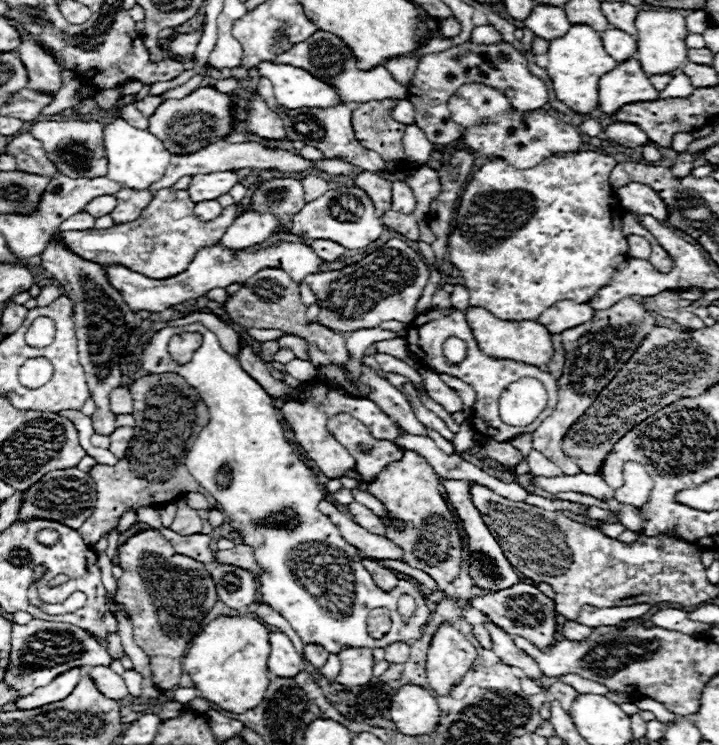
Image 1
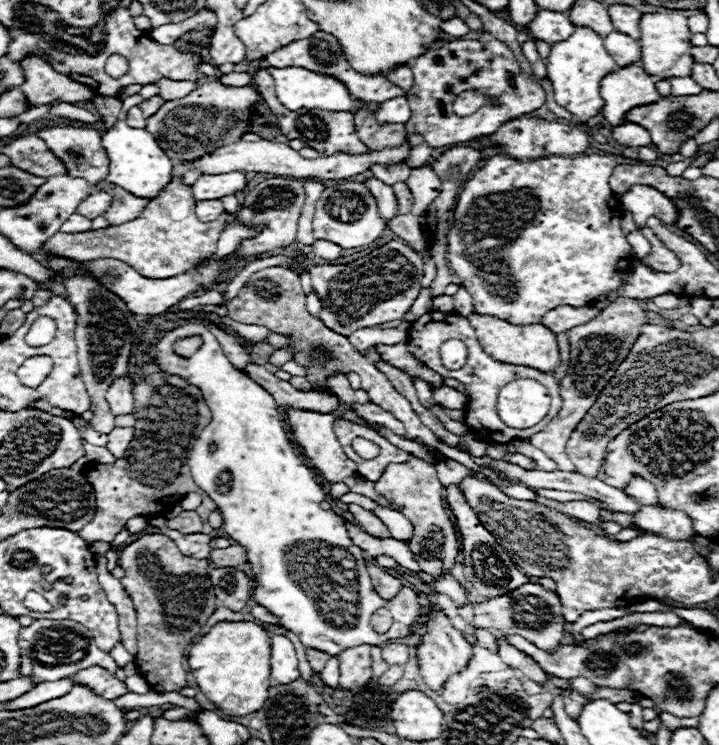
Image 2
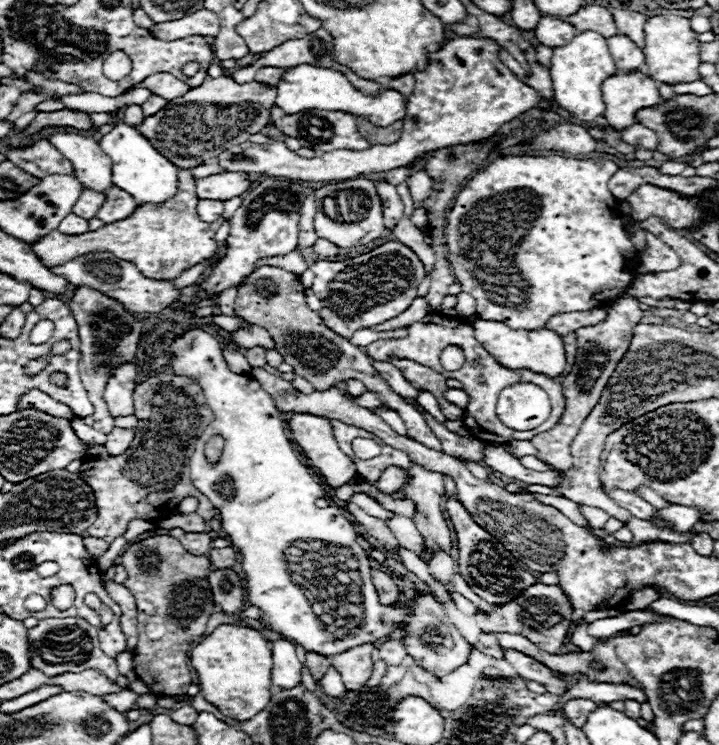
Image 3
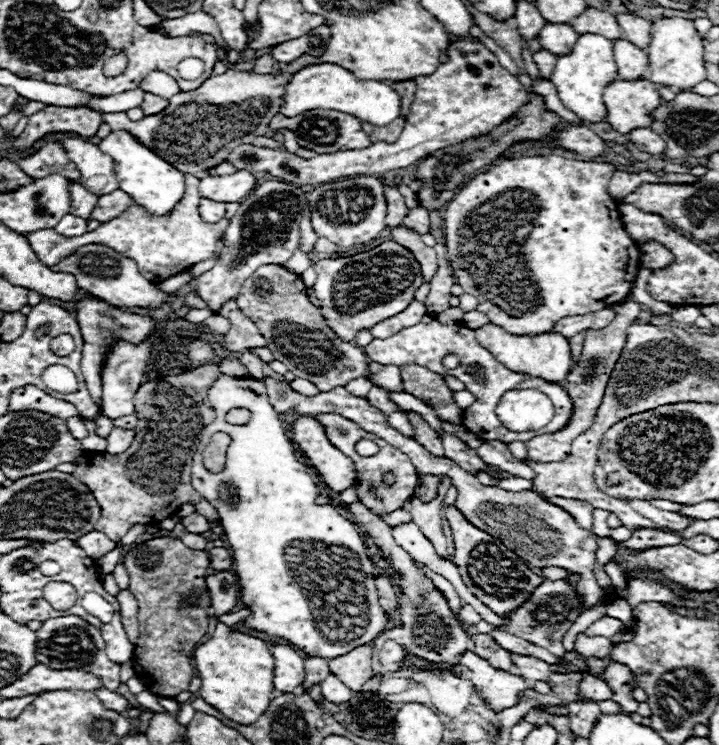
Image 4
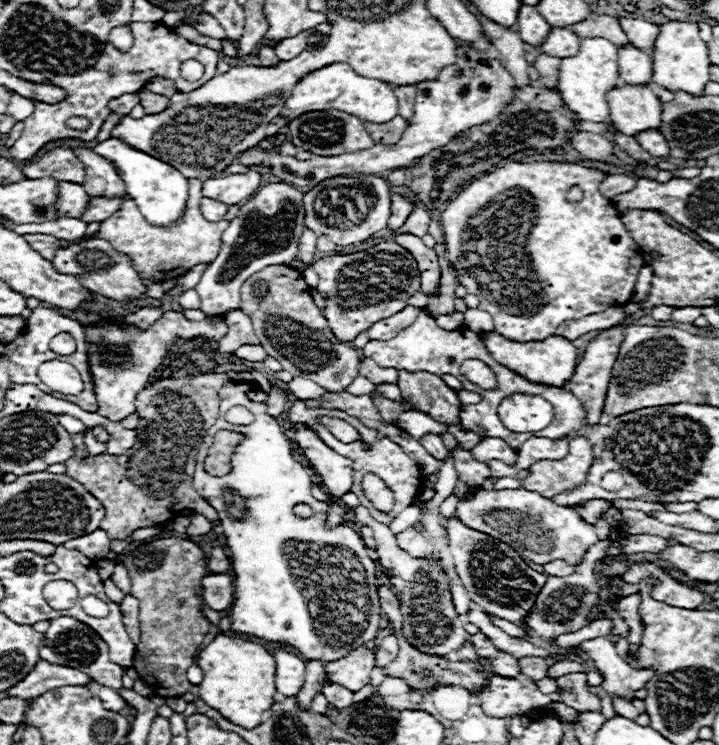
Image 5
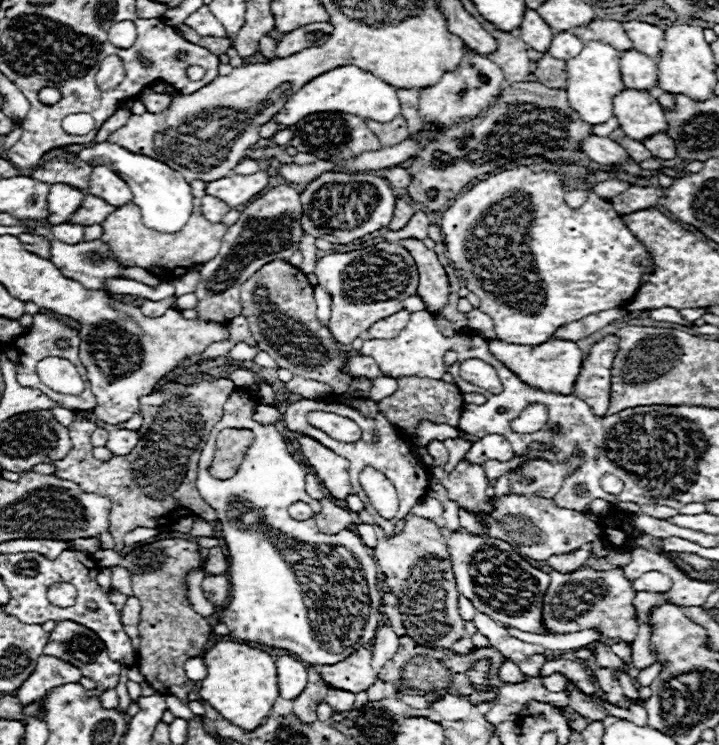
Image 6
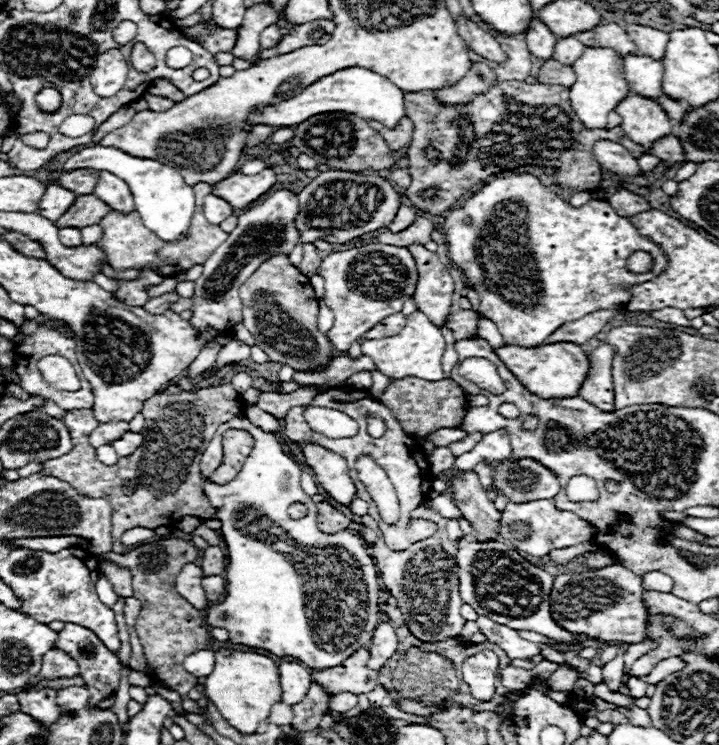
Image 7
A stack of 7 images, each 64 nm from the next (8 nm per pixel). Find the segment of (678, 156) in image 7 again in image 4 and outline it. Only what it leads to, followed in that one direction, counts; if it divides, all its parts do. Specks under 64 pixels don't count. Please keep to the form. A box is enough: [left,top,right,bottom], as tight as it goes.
[628,128,664,154]

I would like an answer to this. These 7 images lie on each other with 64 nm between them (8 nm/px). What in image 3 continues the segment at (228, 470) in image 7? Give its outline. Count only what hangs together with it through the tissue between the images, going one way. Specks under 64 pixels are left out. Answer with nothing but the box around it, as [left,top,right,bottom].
[206,436,224,462]

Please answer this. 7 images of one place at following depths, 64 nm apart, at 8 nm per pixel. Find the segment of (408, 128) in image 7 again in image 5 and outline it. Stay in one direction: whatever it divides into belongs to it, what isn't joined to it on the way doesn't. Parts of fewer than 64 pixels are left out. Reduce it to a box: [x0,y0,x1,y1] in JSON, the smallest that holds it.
[364,116,408,144]

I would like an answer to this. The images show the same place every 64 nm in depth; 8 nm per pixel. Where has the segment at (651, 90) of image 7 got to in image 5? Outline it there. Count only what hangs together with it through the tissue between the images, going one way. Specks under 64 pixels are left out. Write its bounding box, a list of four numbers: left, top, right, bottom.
[618,46,652,84]

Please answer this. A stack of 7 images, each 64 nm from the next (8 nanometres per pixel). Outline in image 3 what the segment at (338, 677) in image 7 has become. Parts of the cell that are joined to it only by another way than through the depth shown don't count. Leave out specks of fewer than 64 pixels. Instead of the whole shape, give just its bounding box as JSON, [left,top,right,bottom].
[330,644,372,690]

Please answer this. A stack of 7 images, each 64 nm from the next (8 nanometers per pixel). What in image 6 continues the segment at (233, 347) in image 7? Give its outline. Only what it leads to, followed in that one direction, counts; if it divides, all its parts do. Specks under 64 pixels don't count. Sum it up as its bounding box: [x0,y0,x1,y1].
[228,342,260,360]

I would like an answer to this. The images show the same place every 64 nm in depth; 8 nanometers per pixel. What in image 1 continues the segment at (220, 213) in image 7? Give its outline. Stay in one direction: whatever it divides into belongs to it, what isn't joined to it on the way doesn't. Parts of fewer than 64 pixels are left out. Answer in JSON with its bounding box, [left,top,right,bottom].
[194,200,222,222]

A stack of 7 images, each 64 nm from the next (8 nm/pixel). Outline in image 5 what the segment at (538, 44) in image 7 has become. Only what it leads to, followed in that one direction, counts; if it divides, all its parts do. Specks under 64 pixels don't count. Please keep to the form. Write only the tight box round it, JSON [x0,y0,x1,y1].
[518,4,550,46]

